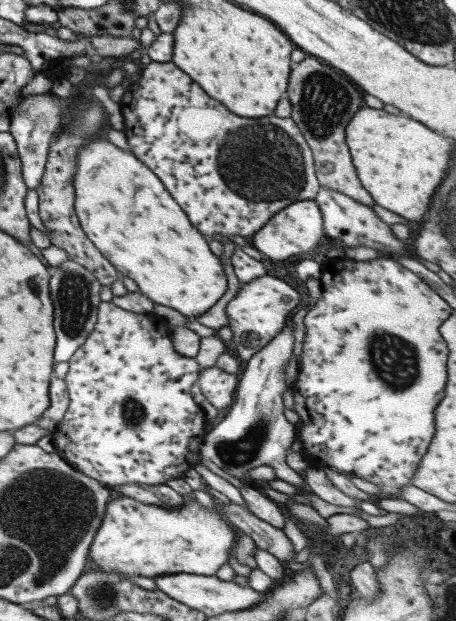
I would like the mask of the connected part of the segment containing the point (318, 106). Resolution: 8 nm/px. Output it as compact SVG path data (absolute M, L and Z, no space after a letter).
M306 55L303 60L292 65L286 89L288 101L292 105L289 117L297 124L310 148L319 185L339 191L370 208L373 199L362 184L358 183L354 167L350 163L348 147L344 145L344 127L362 105L362 97L346 74L310 57L312 56Z

